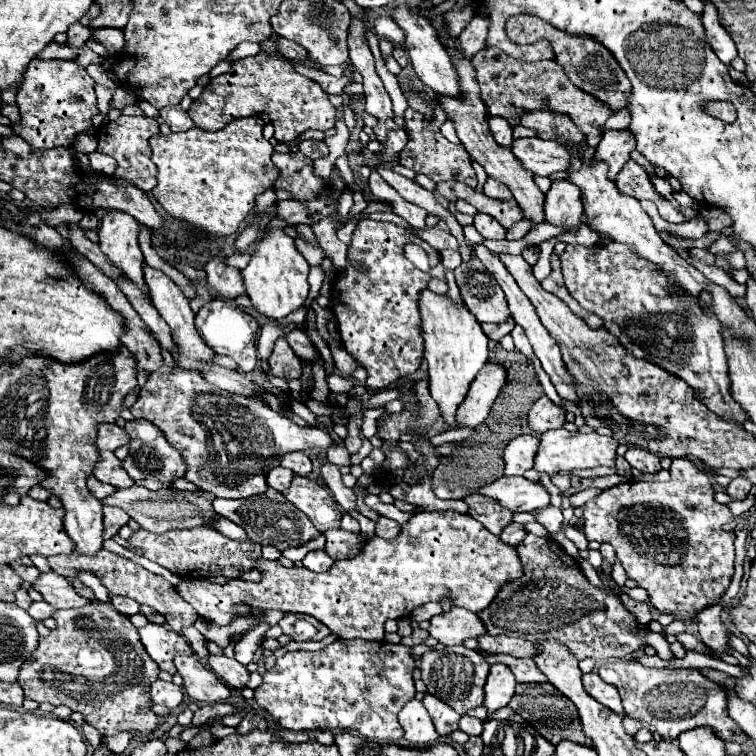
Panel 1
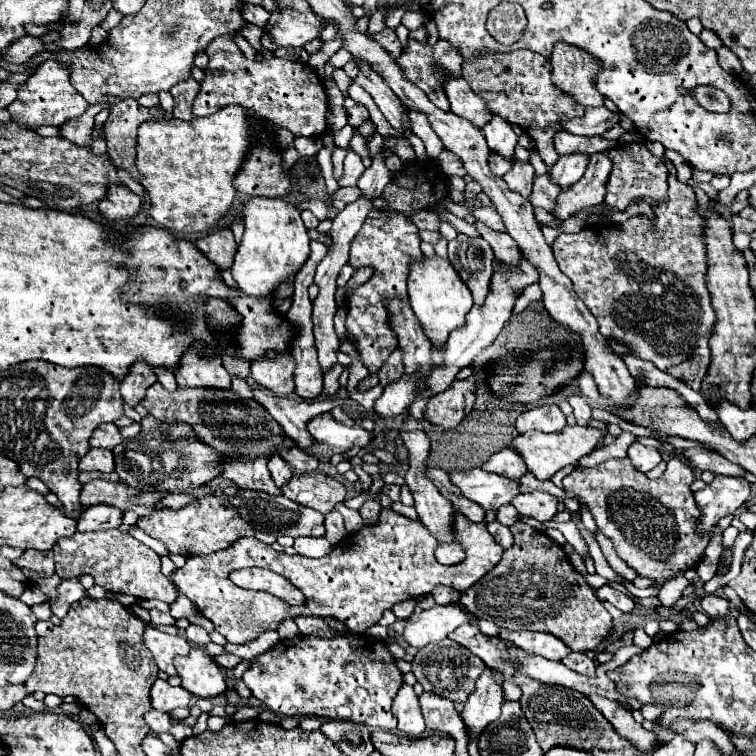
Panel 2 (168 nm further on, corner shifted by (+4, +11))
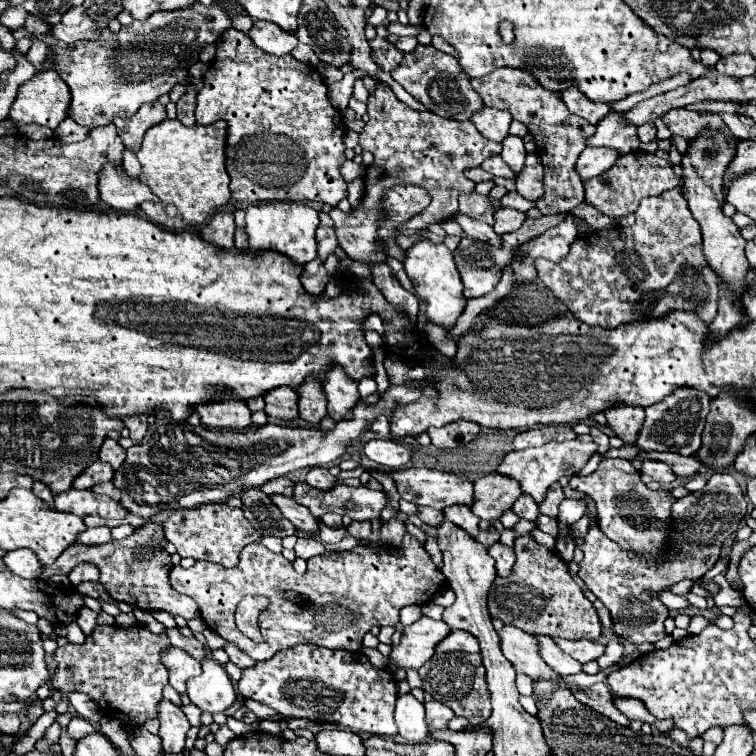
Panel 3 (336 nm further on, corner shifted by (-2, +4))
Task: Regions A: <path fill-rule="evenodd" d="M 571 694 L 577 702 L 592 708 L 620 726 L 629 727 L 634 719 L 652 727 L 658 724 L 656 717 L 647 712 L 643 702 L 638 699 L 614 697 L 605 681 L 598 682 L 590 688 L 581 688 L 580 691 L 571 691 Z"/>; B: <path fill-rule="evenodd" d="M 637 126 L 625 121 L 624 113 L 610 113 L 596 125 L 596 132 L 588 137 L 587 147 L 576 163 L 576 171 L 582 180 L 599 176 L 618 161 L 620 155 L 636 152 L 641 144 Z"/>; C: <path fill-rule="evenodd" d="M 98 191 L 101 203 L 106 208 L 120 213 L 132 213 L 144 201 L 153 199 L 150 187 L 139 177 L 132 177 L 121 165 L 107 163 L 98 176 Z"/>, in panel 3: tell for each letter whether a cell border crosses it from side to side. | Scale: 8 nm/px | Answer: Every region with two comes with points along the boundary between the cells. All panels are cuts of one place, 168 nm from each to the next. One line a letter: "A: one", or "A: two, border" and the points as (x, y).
A: two, border (615, 697), (613, 700), (614, 704), (630, 720)
B: two, border (587, 147), (589, 145), (612, 147), (620, 154)
C: one

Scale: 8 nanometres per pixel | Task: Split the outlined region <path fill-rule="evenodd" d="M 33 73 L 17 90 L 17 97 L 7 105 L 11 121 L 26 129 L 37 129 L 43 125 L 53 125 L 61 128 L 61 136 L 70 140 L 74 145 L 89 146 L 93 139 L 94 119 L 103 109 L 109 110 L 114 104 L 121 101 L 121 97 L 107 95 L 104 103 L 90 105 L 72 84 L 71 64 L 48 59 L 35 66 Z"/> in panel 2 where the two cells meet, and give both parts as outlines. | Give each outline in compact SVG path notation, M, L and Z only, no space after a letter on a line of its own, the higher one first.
M48 59L32 70L33 73L27 77L21 88L18 88L17 97L6 107L10 112L11 121L32 130L43 125L53 125L61 128L66 124L66 121L74 120L88 110L90 103L72 84L70 78L71 64Z
M107 95L104 103L95 103L88 106L88 110L83 115L76 117L74 120L66 121L66 124L61 126L61 136L70 140L74 145L89 146L94 137L93 128L96 114L103 109L109 110L120 101L121 97Z

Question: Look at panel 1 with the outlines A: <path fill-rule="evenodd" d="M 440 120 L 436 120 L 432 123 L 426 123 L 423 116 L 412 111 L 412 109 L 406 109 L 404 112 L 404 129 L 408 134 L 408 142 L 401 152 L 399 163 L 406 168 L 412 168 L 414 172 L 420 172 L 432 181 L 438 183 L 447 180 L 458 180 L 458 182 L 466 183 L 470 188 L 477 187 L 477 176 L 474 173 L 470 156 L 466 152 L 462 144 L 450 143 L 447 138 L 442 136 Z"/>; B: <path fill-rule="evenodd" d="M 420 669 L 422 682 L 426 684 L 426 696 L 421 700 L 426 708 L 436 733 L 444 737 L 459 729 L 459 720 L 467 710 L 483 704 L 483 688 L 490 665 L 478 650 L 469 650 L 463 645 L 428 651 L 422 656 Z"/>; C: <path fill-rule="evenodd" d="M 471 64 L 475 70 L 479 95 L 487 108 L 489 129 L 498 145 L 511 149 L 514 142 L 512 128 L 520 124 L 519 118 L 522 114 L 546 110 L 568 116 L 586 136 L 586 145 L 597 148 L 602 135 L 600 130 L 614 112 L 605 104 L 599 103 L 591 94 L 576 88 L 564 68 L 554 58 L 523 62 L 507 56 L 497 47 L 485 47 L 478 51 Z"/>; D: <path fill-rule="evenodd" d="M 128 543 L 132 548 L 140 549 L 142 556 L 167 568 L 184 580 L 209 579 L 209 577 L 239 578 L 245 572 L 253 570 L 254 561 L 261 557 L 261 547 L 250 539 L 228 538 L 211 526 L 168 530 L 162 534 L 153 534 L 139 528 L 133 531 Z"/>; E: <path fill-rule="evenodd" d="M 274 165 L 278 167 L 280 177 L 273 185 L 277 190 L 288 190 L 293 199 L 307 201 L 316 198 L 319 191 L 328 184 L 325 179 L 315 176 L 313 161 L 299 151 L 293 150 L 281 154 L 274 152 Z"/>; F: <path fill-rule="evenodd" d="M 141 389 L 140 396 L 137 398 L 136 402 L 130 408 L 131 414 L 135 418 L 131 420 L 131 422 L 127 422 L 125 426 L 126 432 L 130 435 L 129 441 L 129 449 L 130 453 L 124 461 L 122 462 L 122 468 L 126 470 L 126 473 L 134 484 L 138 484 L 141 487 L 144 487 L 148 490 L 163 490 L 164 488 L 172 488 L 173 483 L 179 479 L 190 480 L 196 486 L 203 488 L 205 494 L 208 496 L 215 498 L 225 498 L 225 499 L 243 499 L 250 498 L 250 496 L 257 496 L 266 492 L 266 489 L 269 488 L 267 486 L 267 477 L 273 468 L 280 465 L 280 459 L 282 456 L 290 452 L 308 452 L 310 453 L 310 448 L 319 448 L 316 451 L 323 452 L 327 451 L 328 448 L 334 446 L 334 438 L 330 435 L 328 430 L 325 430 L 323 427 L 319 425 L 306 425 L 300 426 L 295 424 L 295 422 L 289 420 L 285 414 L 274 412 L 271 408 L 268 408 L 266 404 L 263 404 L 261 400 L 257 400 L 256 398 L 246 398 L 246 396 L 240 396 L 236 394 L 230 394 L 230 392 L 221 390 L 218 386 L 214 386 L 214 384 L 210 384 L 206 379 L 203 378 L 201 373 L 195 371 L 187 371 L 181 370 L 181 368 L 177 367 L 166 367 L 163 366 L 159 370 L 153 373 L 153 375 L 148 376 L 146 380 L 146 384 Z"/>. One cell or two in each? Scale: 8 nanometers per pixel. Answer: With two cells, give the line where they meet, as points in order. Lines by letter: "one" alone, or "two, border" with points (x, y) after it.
A: one
B: two, border (426, 693), (435, 695), (461, 714)
C: two, border (489, 117), (499, 115), (512, 127)
D: one
E: one
F: two, border (135, 419), (142, 418), (154, 423), (168, 442), (181, 453), (188, 469), (184, 477)

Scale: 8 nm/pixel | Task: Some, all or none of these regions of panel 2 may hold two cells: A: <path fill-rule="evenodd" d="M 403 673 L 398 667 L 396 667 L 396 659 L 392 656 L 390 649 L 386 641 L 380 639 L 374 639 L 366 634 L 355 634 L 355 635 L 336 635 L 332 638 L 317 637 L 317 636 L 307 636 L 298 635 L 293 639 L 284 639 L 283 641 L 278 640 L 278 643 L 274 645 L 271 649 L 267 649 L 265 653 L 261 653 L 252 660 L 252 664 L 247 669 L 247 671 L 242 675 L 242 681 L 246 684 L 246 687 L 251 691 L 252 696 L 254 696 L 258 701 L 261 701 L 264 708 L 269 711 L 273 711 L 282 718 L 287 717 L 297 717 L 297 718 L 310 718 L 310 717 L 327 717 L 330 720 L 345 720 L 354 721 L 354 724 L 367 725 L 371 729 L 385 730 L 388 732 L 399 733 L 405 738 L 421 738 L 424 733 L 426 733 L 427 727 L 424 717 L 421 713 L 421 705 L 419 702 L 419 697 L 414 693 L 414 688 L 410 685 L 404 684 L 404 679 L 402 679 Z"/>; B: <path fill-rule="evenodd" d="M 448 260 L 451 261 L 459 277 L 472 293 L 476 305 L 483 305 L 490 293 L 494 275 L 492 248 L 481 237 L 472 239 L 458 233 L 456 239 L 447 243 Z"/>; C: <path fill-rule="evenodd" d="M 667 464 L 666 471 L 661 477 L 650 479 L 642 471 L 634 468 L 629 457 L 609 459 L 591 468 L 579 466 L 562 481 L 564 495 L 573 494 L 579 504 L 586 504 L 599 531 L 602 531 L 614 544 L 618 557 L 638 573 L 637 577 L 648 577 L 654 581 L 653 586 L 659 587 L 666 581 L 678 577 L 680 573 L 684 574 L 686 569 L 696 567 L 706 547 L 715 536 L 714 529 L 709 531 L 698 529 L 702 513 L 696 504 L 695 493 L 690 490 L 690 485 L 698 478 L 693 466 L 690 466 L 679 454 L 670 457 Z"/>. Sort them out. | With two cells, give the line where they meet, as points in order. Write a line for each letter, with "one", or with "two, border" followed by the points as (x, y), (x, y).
A: two, border (404, 684), (393, 697), (390, 706), (390, 712), (396, 721), (397, 732)
B: one
C: one

